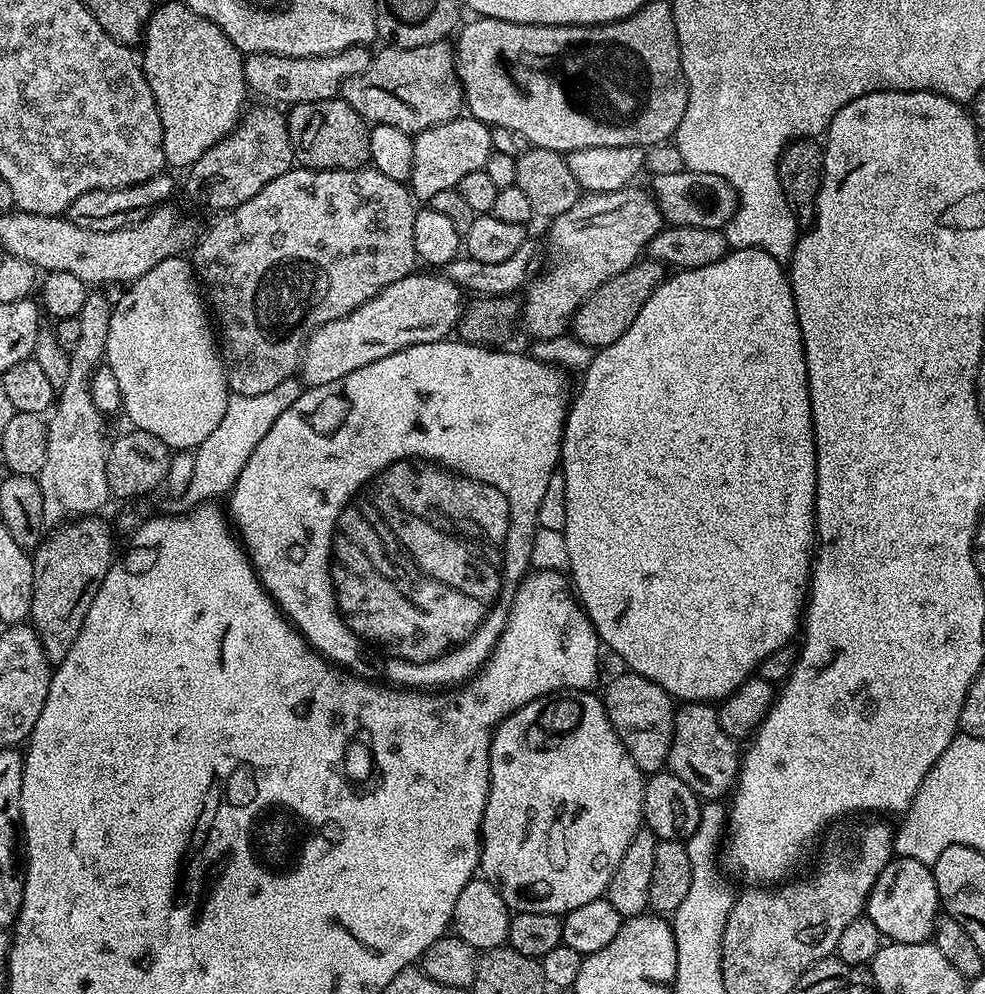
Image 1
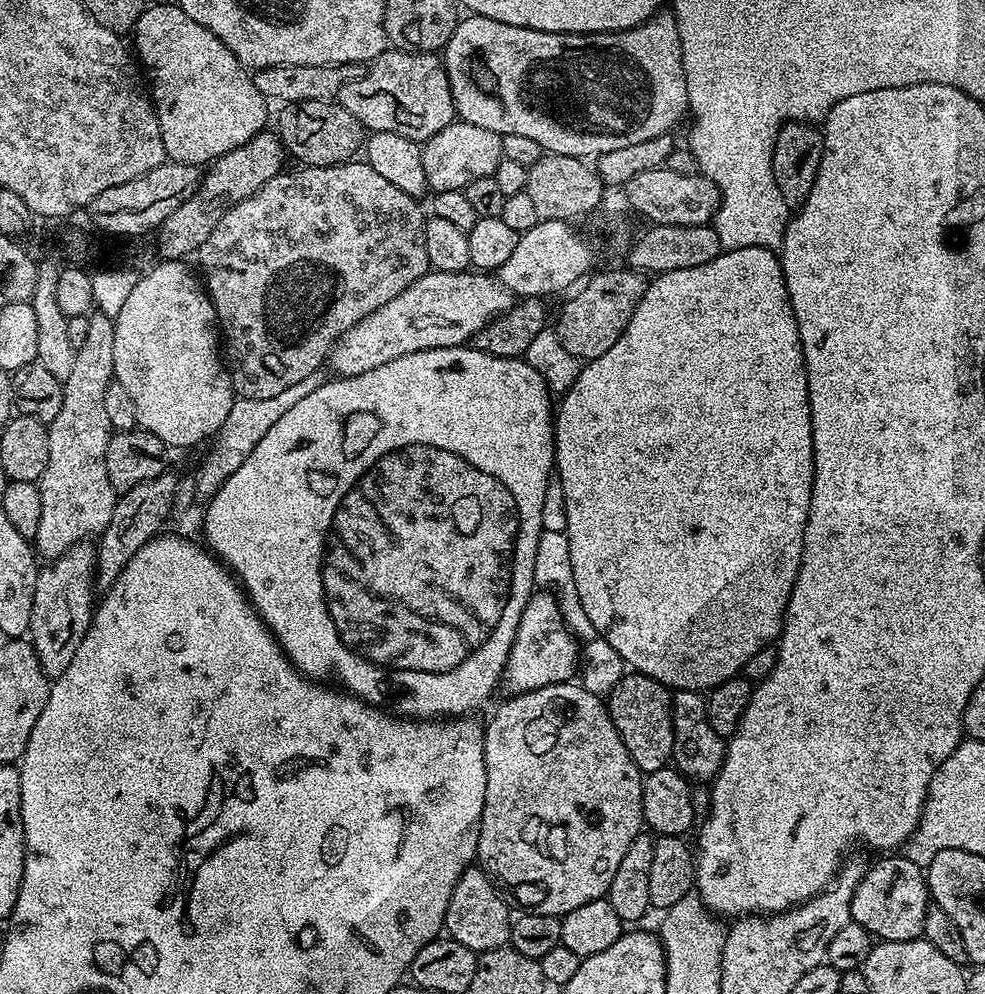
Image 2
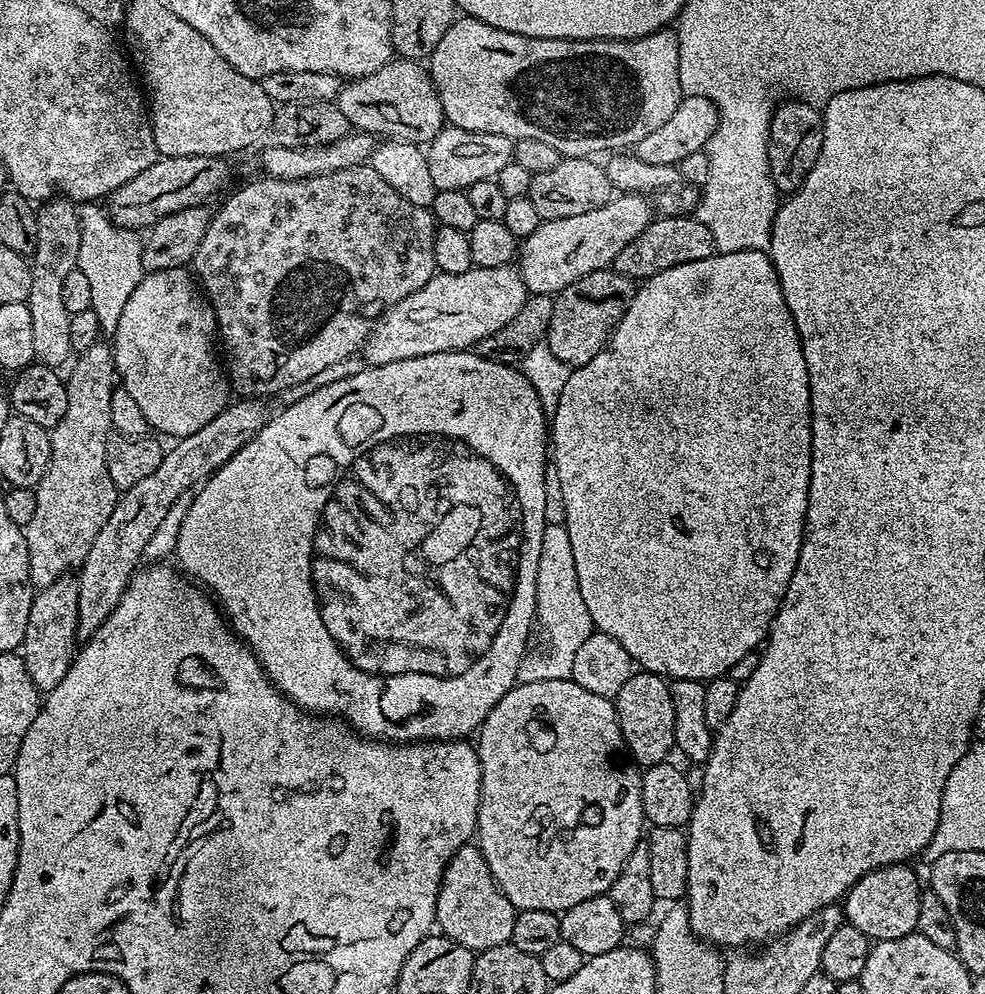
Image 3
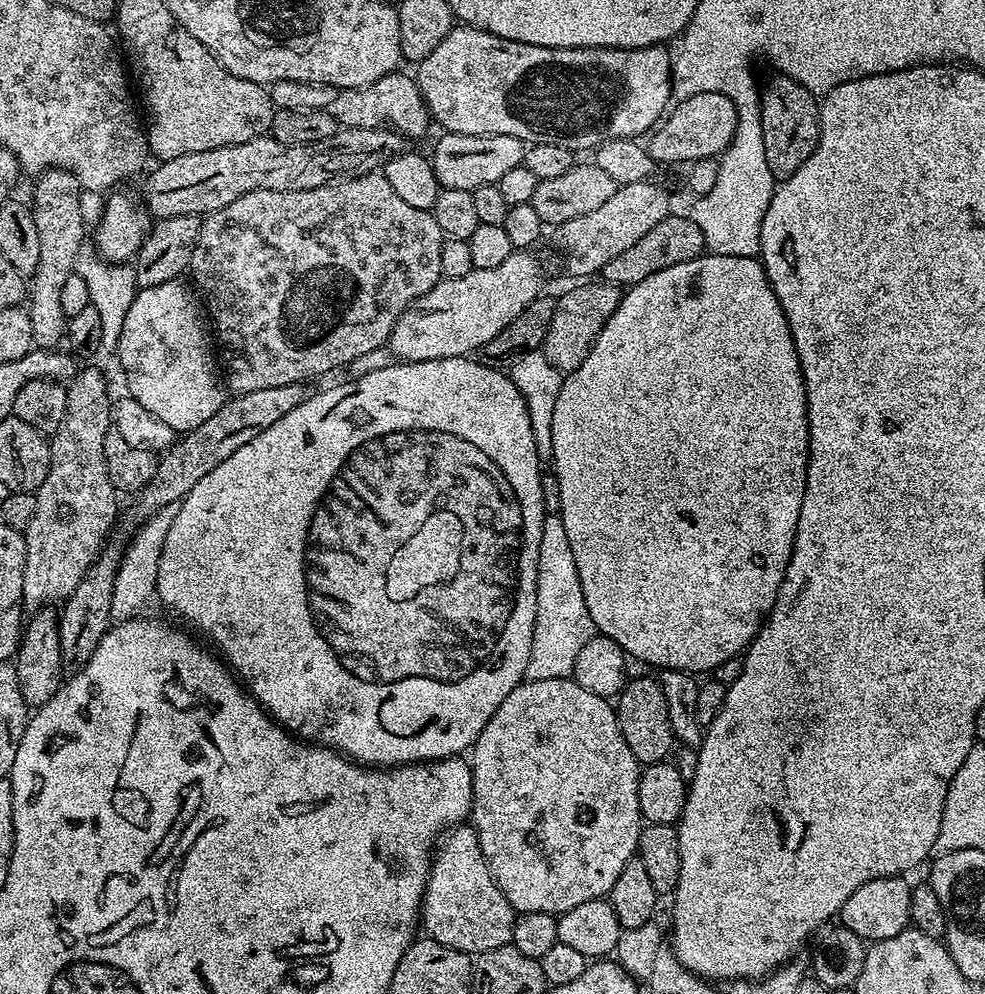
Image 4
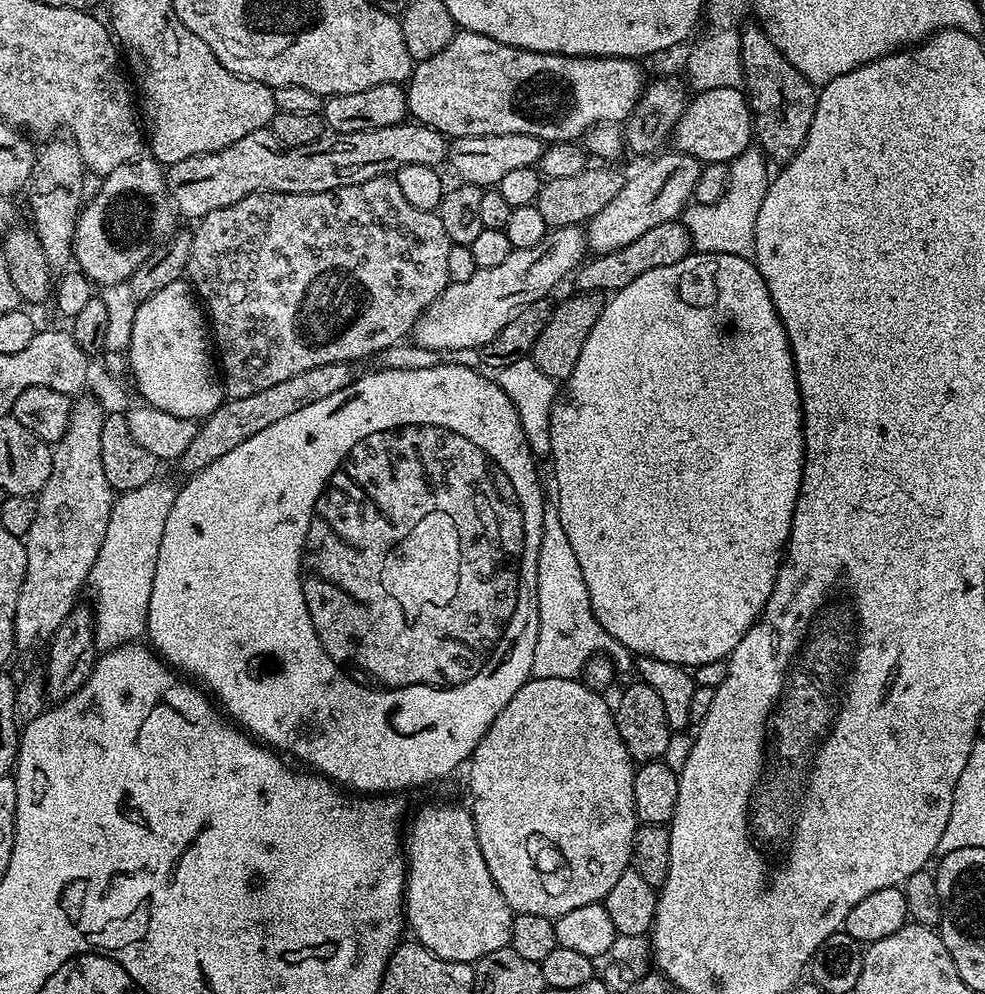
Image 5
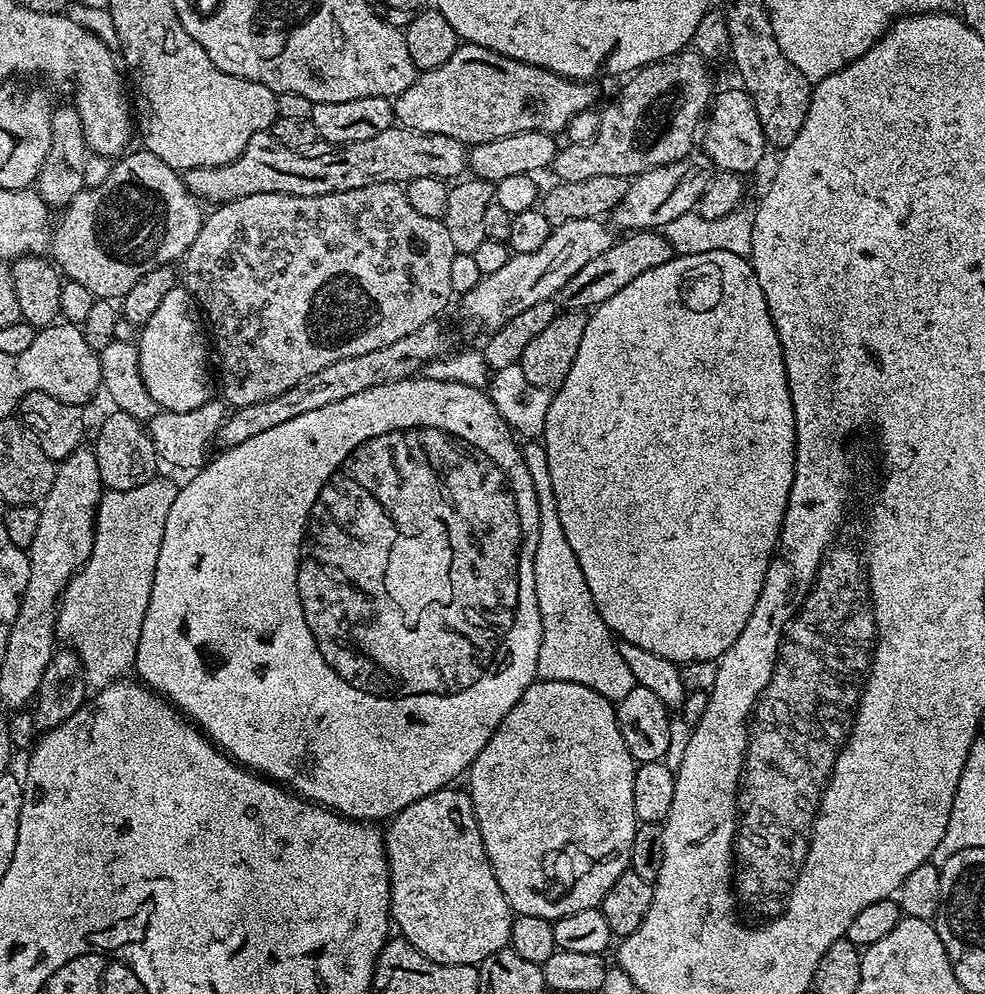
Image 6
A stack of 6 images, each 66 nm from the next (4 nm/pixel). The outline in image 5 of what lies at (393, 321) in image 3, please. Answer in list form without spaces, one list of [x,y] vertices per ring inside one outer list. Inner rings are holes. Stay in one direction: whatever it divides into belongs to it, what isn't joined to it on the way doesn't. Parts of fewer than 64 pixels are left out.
[[[583,227],[553,228],[538,246],[513,248],[510,258],[493,268],[477,268],[467,282],[449,282],[446,290],[416,320],[410,333],[419,348],[437,354],[458,350],[479,350],[510,318],[526,306],[545,299],[564,279],[581,267],[586,253],[586,232]],[[584,256],[584,257],[583,257]],[[581,259],[581,260],[580,260]]]

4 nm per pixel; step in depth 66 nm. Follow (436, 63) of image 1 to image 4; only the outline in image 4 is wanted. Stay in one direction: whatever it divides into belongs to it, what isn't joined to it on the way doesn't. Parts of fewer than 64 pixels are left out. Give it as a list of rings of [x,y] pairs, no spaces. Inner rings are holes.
[[[397,70],[386,74],[370,86],[339,89],[330,109],[337,125],[340,128],[390,128],[405,138],[426,135],[430,117],[420,86],[411,75],[402,73]]]

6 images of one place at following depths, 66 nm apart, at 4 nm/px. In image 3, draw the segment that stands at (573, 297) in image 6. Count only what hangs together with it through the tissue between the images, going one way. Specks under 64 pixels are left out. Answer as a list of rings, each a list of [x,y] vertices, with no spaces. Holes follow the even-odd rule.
[[[695,215],[663,216],[653,219],[651,224],[618,254],[614,265],[615,271],[623,276],[629,276],[631,280],[643,282],[654,274],[662,274],[662,270],[670,270],[670,266],[686,266],[686,262],[702,262],[702,258],[710,258],[716,255],[716,243],[702,226],[702,222]]]

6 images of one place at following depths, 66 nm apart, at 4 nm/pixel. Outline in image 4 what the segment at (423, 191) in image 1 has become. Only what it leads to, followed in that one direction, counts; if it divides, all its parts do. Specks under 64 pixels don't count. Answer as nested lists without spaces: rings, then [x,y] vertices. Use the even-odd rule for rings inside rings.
[[[444,132],[441,137],[436,149],[430,152],[434,174],[441,188],[473,192],[478,186],[498,183],[507,172],[514,170],[514,166],[524,163],[525,141],[514,138],[510,134],[475,136]]]

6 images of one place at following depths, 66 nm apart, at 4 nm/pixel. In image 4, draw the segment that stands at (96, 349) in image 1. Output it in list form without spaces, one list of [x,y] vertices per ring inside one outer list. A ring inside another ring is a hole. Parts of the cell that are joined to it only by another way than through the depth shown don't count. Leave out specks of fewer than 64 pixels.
[[[95,366],[81,367],[76,375],[67,381],[66,387],[66,418],[62,418],[62,426],[58,426],[56,433],[50,437],[50,470],[46,474],[46,482],[42,482],[42,486],[34,493],[34,518],[30,518],[30,526],[23,529],[26,566],[22,570],[22,598],[25,613],[28,614],[59,605],[67,600],[70,594],[74,594],[74,588],[78,586],[78,582],[82,582],[86,570],[90,570],[90,566],[100,554],[100,549],[109,539],[108,531],[111,530],[112,523],[118,520],[118,493],[110,482],[110,474],[106,474],[104,453],[106,434],[113,431],[114,403],[107,393],[106,378]]]

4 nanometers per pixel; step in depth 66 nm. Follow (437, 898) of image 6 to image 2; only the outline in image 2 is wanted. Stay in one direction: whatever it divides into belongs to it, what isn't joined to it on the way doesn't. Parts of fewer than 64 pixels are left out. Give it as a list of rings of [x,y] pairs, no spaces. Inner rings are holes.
[[[468,868],[462,874],[462,878],[458,878],[454,894],[450,894],[450,902],[444,915],[447,935],[462,942],[462,946],[472,949],[477,954],[505,947],[509,943],[508,935],[514,919],[513,913],[508,913],[507,903],[509,904],[509,901],[502,895],[501,889],[483,868]]]

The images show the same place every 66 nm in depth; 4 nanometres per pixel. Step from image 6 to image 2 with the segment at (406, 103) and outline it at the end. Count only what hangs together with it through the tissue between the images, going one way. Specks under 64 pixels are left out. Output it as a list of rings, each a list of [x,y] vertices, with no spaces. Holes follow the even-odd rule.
[[[661,10],[654,13],[646,22],[621,32],[547,32],[510,26],[506,22],[494,22],[494,18],[475,14],[468,14],[465,17],[465,20],[463,17],[457,23],[454,34],[450,34],[442,50],[442,59],[446,78],[450,82],[450,94],[454,98],[456,115],[467,124],[482,126],[482,130],[494,130],[501,137],[506,134],[522,134],[538,142],[538,146],[542,146],[545,153],[553,156],[595,158],[610,150],[622,150],[622,146],[634,146],[634,142],[650,142],[650,138],[667,136],[673,131],[671,128],[689,111],[686,74],[682,70],[682,42],[678,38],[675,11]]]

